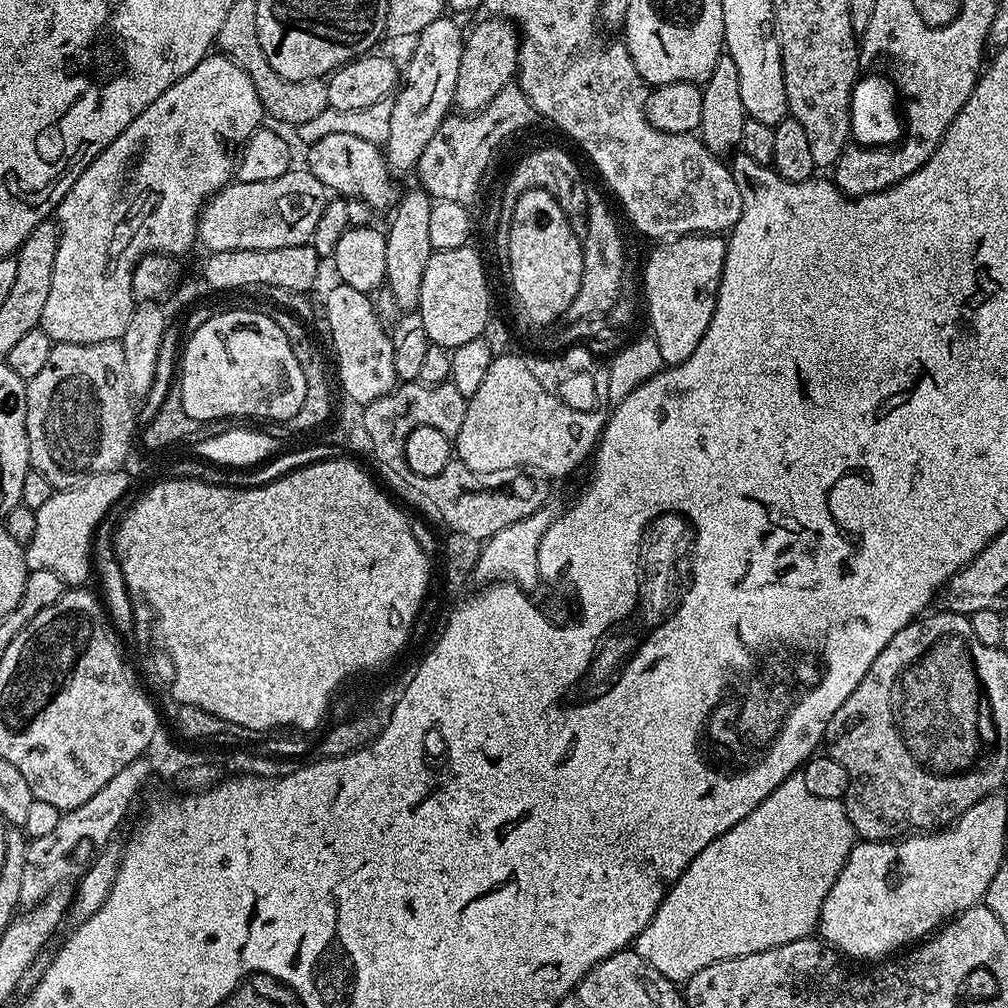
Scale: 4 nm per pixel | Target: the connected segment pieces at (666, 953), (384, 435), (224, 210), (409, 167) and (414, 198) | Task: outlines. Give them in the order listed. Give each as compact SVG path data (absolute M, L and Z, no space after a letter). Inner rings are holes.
M797 770L784 779L738 826L726 830L672 883L662 898L654 918L634 941L634 951L658 974L673 982L687 982L698 970L714 966L716 960L742 958L786 942L809 939L817 931L822 902L838 878L850 850L858 842L843 803L818 798L806 790L803 771Z
M400 382L382 398L364 405L365 428L370 436L370 456L376 459L376 468L380 471L379 479L385 485L388 483L387 487L405 505L408 503L410 507L417 508L420 511L417 513L424 520L436 526L441 524L449 533L461 532L483 542L498 534L498 530L506 530L506 526L514 526L514 522L541 511L548 500L548 488L539 484L544 483L539 479L520 480L517 484L491 488L487 479L471 472L462 461L455 458L448 463L446 470L442 470L442 474L423 476L410 470L406 462L406 438L410 430L418 430L418 426L434 426L434 430L442 430L442 434L455 438L458 430L462 430L467 405L468 397L450 382Z
M290 170L282 178L270 178L270 182L229 182L215 192L204 206L198 225L198 240L208 247L209 253L226 250L278 250L286 246L298 246L311 241L314 226L322 218L322 212L330 199L329 189L325 188L314 174L307 170Z
M441 18L430 22L426 30L415 37L416 49L408 60L408 69L403 69L402 83L391 101L392 114L388 119L388 138L382 151L393 173L411 173L416 167L426 142L434 138L438 126L454 108L456 83L458 82L458 62L462 62L465 33L452 18Z
M419 186L405 191L395 205L392 221L386 227L386 286L397 306L415 311L419 307L422 274L426 274L426 262L430 262L433 248L430 246L430 210L433 199Z

